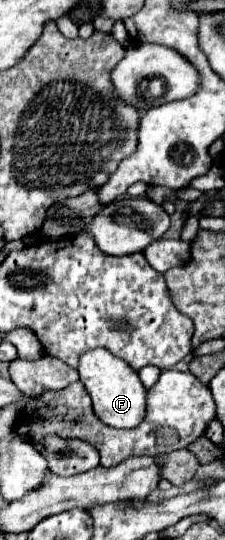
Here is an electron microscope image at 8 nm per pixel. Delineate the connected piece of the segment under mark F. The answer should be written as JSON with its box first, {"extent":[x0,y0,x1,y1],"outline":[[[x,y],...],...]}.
{"extent":[78,348,146,428],"outline":[[[106,348],[90,350],[80,356],[78,366],[80,382],[86,386],[88,394],[92,396],[94,414],[112,428],[134,428],[146,416],[146,388],[140,382],[138,372],[128,366],[128,362],[116,358]]]}

